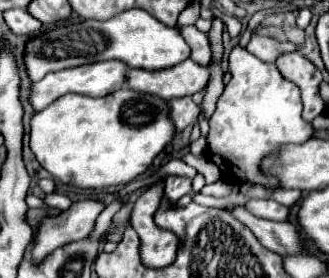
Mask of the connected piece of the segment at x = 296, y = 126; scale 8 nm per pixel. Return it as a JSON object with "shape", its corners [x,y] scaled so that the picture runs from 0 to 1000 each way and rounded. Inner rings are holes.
{"shape":[[[714,165],[696,194],[696,259],[702,288],[684,309],[660,367],[660,396],[635,432],[629,482],[629,568],[660,590],[672,619],[672,647],[720,662],[787,662],[818,683],[854,676],[848,647],[830,647],[799,604],[793,583],[805,561],[830,561],[866,518],[915,518],[951,496],[945,439],[915,424],[915,345],[909,317],[866,288],[842,252],[836,223],[799,223],[733,165]]]}

